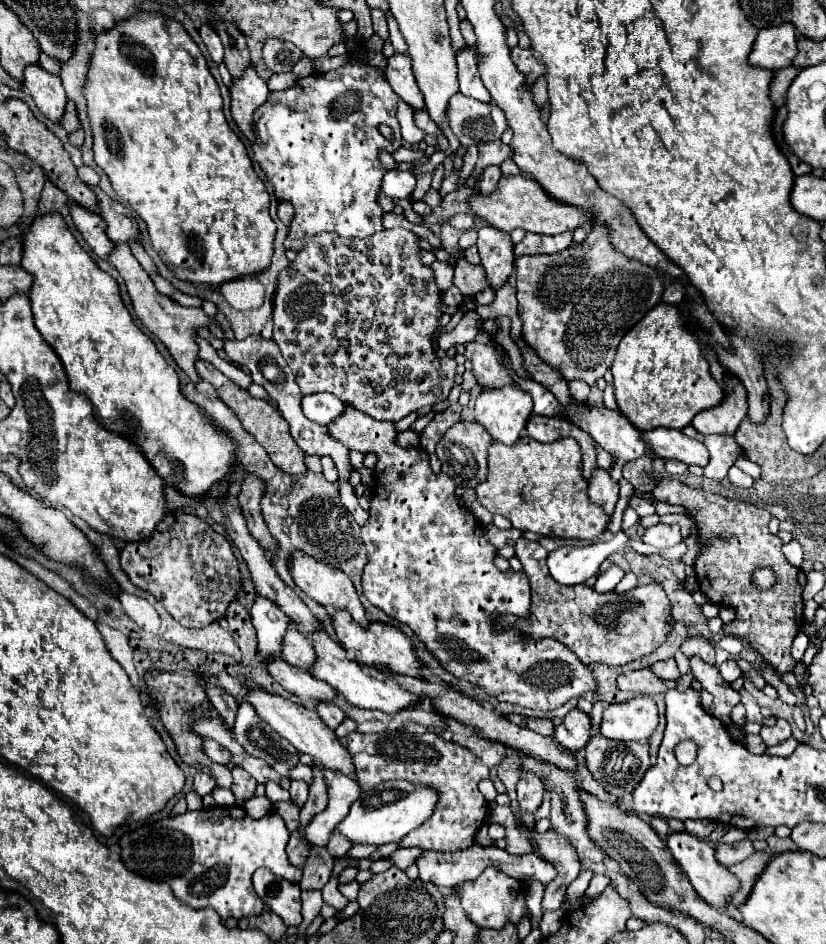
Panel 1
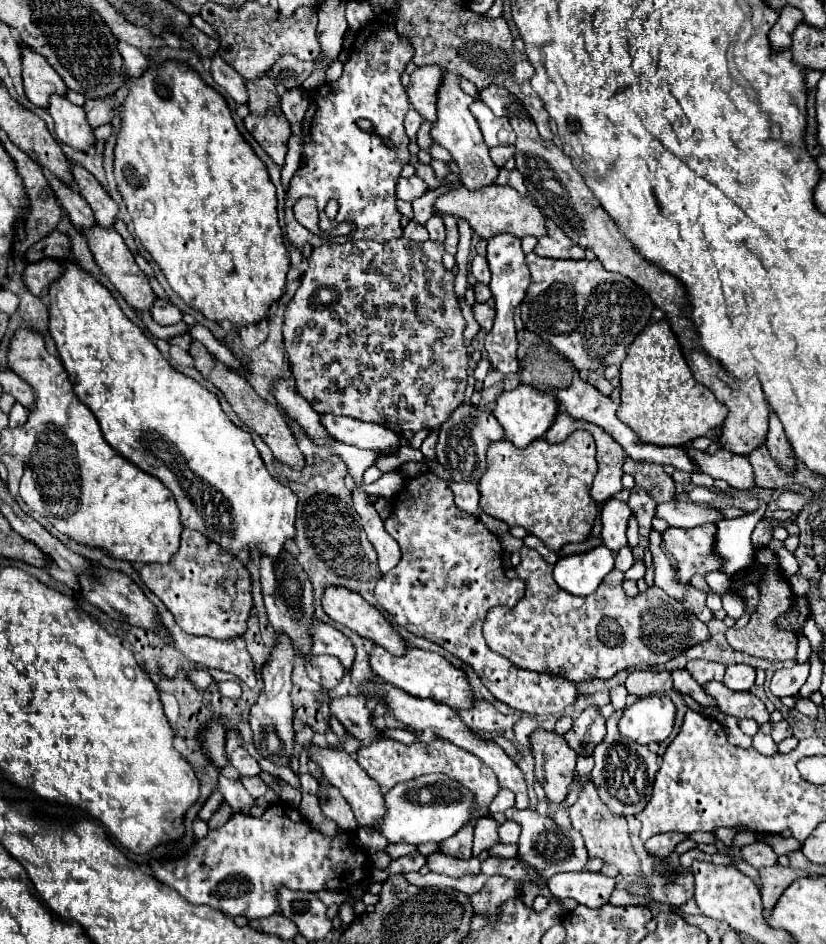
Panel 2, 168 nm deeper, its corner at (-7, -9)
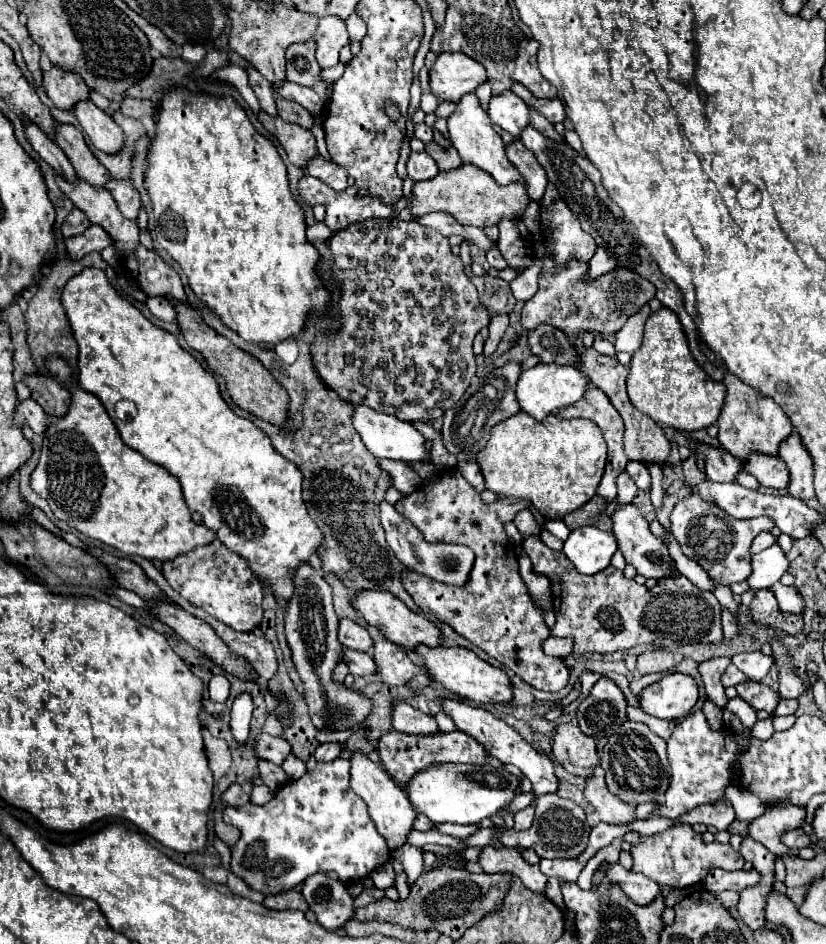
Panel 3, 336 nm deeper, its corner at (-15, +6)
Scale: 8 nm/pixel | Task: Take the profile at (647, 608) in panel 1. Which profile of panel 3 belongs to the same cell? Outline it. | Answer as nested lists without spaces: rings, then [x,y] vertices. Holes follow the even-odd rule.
[[[539,536],[525,538],[523,550],[531,558],[533,570],[541,576],[547,576],[551,582],[553,608],[557,618],[555,626],[551,628],[551,636],[571,638],[573,656],[611,654],[619,650],[623,652],[639,644],[675,652],[677,648],[693,642],[723,640],[719,600],[711,592],[699,590],[681,574],[659,580],[657,586],[647,588],[635,580],[627,580],[623,570],[613,566],[593,576],[579,574],[563,552],[549,550],[539,540]]]

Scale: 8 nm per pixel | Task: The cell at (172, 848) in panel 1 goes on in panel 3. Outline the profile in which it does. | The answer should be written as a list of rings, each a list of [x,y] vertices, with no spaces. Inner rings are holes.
[[[337,758],[329,764],[317,764],[313,772],[307,772],[303,778],[287,782],[271,802],[257,806],[227,806],[225,824],[239,828],[241,836],[231,846],[231,872],[241,878],[249,888],[271,896],[285,890],[293,890],[307,876],[315,872],[335,872],[343,882],[355,882],[367,878],[377,866],[385,864],[391,858],[387,842],[377,832],[373,820],[369,818],[365,802],[349,786],[349,760]]]

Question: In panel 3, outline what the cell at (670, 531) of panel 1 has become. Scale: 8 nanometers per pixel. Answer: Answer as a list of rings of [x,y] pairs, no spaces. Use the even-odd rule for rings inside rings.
[[[697,494],[687,496],[683,502],[679,502],[671,514],[671,532],[677,538],[681,552],[689,560],[697,562],[713,580],[725,584],[741,582],[751,574],[749,546],[759,532],[769,532],[771,528],[775,528],[775,522],[767,520],[767,516],[739,520],[727,516],[727,512],[723,512],[721,508],[707,504]]]

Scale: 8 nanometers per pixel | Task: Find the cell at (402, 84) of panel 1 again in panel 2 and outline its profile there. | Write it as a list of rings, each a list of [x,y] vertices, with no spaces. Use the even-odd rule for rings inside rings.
[[[433,65],[417,67],[407,87],[409,103],[415,107],[417,113],[421,113],[427,121],[433,121],[433,123],[437,115],[437,91],[441,87],[439,85],[441,79],[443,79],[443,71],[439,67],[433,67]]]

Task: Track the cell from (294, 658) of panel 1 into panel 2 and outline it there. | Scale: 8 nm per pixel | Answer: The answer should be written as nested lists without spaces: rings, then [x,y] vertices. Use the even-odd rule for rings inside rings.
[[[309,655],[305,661],[305,667],[307,667],[307,675],[315,683],[323,685],[325,689],[337,687],[345,675],[343,663],[331,655],[317,655],[317,657]]]

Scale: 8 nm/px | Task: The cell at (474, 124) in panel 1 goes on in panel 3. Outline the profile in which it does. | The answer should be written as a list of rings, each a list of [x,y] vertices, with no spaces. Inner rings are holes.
[[[503,92],[491,98],[489,102],[489,116],[493,124],[497,124],[501,130],[519,136],[521,130],[529,122],[529,108],[527,104],[515,96],[513,92]]]

